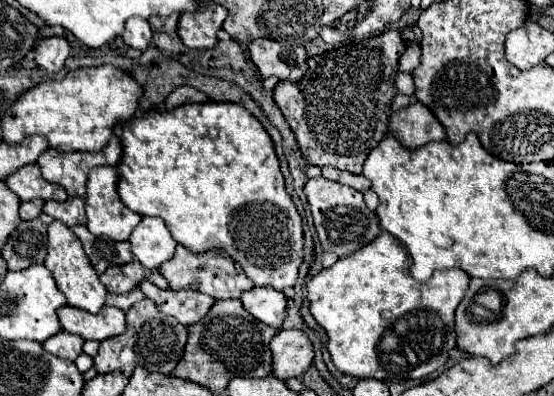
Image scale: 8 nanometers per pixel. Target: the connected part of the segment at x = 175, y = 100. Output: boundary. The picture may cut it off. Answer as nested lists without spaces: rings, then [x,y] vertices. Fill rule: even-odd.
[[[177,87],[165,101],[165,107],[167,109],[173,109],[173,107],[179,107],[183,103],[195,103],[195,101],[207,101],[207,95],[193,87]]]

